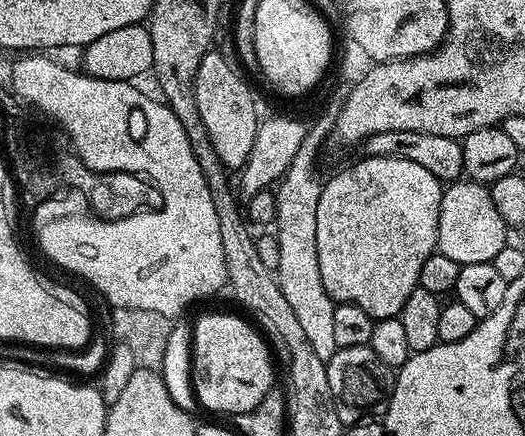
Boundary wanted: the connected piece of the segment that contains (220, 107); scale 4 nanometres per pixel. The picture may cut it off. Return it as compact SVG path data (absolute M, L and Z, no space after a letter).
M216 52L206 54L196 71L194 96L196 108L199 109L204 127L207 129L208 140L216 150L216 156L220 158L227 171L238 172L245 166L249 153L252 152L260 115L257 114L258 106L254 103L254 94L245 82L247 79L240 73L239 67L231 62Z

